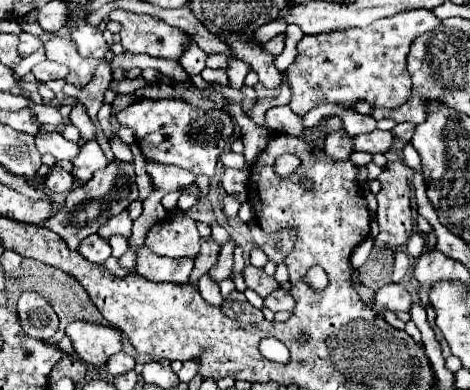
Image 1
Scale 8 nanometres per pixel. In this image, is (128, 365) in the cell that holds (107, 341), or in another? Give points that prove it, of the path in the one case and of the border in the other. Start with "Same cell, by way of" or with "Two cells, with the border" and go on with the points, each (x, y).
Two cells, with the border (105, 366), (106, 361), (108, 361), (108, 359), (112, 355), (115, 355), (116, 353), (119, 353), (121, 350), (123, 350)

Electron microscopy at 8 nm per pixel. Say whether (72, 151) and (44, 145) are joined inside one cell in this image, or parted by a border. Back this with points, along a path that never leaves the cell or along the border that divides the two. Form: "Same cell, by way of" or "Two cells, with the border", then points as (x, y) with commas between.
Same cell, by way of (58, 151)

